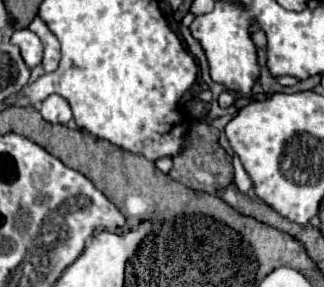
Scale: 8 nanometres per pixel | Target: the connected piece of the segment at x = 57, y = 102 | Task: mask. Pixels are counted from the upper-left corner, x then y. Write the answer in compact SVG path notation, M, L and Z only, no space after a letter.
M58 94L48 96L40 104L40 114L46 122L52 122L52 124L68 124L72 118L72 110L70 110L68 102Z

